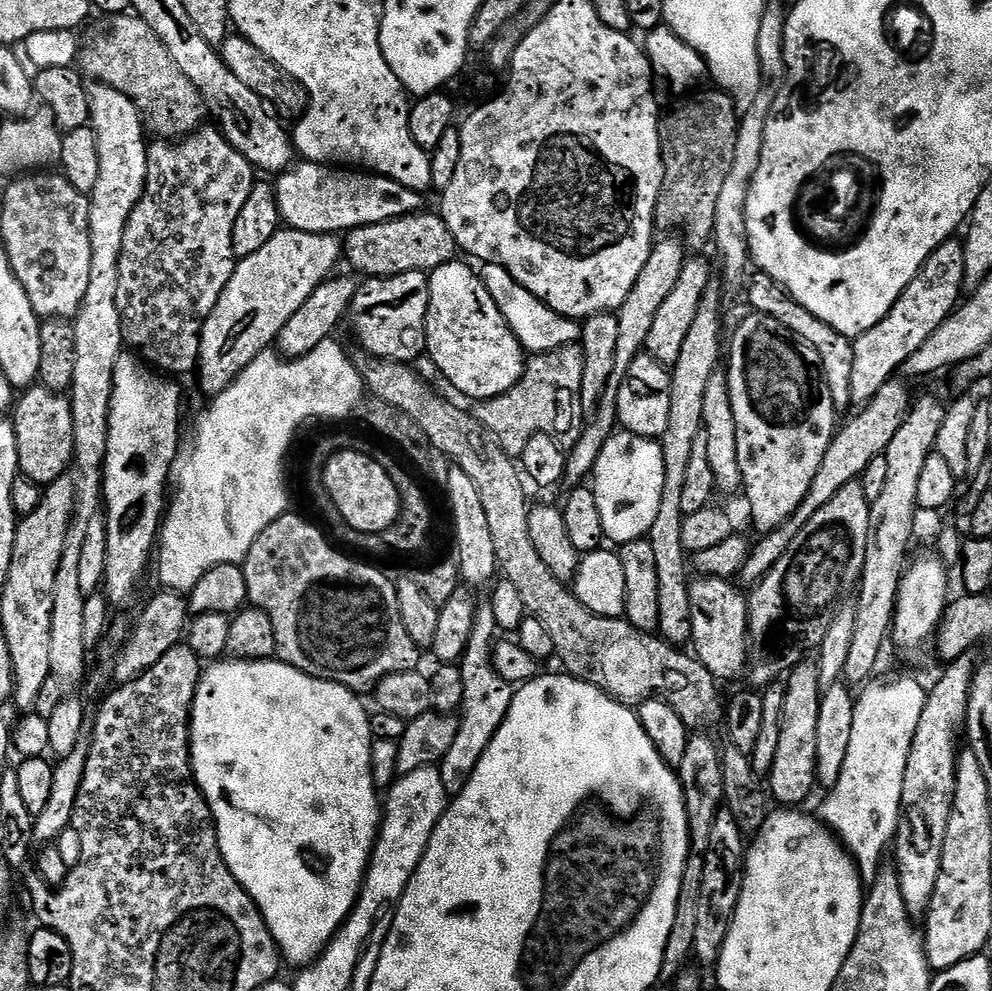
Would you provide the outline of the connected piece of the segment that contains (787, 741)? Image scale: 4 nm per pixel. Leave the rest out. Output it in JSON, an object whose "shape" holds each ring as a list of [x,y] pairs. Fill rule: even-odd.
{"shape":[[[803,662],[787,673],[785,698],[782,700],[778,722],[778,751],[774,766],[766,777],[767,791],[780,806],[800,806],[800,803],[817,787],[816,751],[818,750],[818,706],[822,689],[820,669],[815,663]],[[776,799],[776,800],[775,800]]]}

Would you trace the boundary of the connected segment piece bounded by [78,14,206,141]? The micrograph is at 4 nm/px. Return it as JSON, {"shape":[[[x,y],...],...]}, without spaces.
{"shape":[[[125,14],[111,17],[108,25],[81,47],[78,68],[85,77],[118,90],[132,101],[142,124],[153,137],[175,141],[196,131],[206,120],[206,109],[198,90],[178,70],[170,50],[162,46],[162,38],[150,30],[141,16]]]}

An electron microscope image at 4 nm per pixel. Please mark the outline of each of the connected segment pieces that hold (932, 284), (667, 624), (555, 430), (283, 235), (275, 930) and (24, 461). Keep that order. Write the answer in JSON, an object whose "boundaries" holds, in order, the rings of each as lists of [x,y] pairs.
{"boundaries":[[[[953,238],[942,242],[926,258],[926,262],[918,270],[918,274],[902,290],[898,302],[866,334],[855,337],[852,341],[854,346],[854,367],[850,378],[850,394],[852,395],[853,405],[863,406],[886,386],[888,380],[893,379],[903,369],[904,363],[946,322],[946,318],[956,311],[961,303],[964,287],[964,271],[966,270],[966,258],[964,257],[964,246],[959,239]]],[[[709,290],[705,292],[698,306],[698,312],[694,314],[694,326],[690,326],[690,334],[686,334],[686,342],[682,342],[682,354],[678,354],[678,362],[671,365],[670,419],[666,426],[666,434],[658,441],[662,450],[662,462],[666,466],[666,482],[662,486],[662,503],[658,506],[658,515],[654,517],[654,526],[650,526],[646,539],[650,542],[650,546],[654,546],[654,558],[658,570],[658,632],[673,646],[684,646],[684,643],[687,645],[692,639],[690,575],[688,576],[690,556],[682,546],[682,522],[685,518],[682,510],[682,490],[686,483],[686,469],[690,466],[690,454],[694,450],[694,438],[701,436],[704,426],[702,405],[706,400],[706,385],[722,362],[720,331],[723,328],[724,324],[720,321],[720,296],[715,290]]],[[[579,343],[541,352],[527,361],[522,378],[506,394],[475,405],[474,415],[484,431],[498,441],[500,449],[508,456],[518,458],[526,450],[534,434],[565,438],[577,431],[576,422],[582,417],[582,366],[584,355]]],[[[287,226],[281,227],[280,231],[274,234],[274,238],[270,238],[270,242],[266,242],[266,246],[262,246],[262,250],[254,250],[254,254],[237,259],[234,274],[230,274],[230,282],[226,282],[226,290],[222,290],[222,298],[218,298],[218,306],[214,306],[214,310],[210,310],[210,318],[206,318],[206,322],[202,326],[198,377],[200,376],[200,388],[205,392],[205,397],[211,398],[225,392],[239,378],[242,370],[246,370],[246,366],[250,366],[250,362],[254,362],[254,358],[258,358],[258,354],[269,351],[275,345],[276,336],[282,330],[282,326],[286,326],[286,322],[290,322],[292,315],[302,307],[302,302],[306,302],[306,298],[310,298],[310,294],[314,294],[314,290],[318,290],[318,286],[337,271],[336,263],[341,263],[341,260],[342,240],[339,235],[303,232]]],[[[231,658],[221,659],[219,662],[213,663],[212,668],[203,673],[200,678],[200,685],[196,688],[196,697],[192,703],[192,738],[190,747],[192,749],[192,775],[200,791],[204,793],[204,797],[208,799],[208,805],[212,811],[212,818],[216,826],[216,837],[220,839],[220,853],[224,856],[224,861],[229,870],[234,874],[234,878],[245,890],[250,894],[250,898],[260,907],[260,912],[264,916],[266,926],[270,930],[270,934],[275,938],[276,945],[280,948],[280,955],[285,961],[288,960],[295,966],[307,966],[328,948],[328,943],[336,937],[336,933],[346,921],[348,916],[354,910],[354,906],[360,897],[360,889],[364,886],[364,876],[368,872],[368,863],[372,861],[372,851],[376,845],[376,837],[380,834],[380,822],[382,819],[382,796],[378,791],[375,782],[372,780],[371,770],[371,750],[374,737],[372,734],[372,722],[370,719],[369,709],[364,709],[364,704],[359,695],[352,689],[342,686],[333,680],[319,680],[310,674],[306,674],[302,670],[298,670],[289,664],[283,664],[278,658],[270,660],[234,660]]],[[[41,383],[23,389],[14,405],[11,422],[18,438],[20,475],[38,485],[47,486],[73,467],[76,455],[74,414],[71,399],[65,393],[55,392]]]]}

